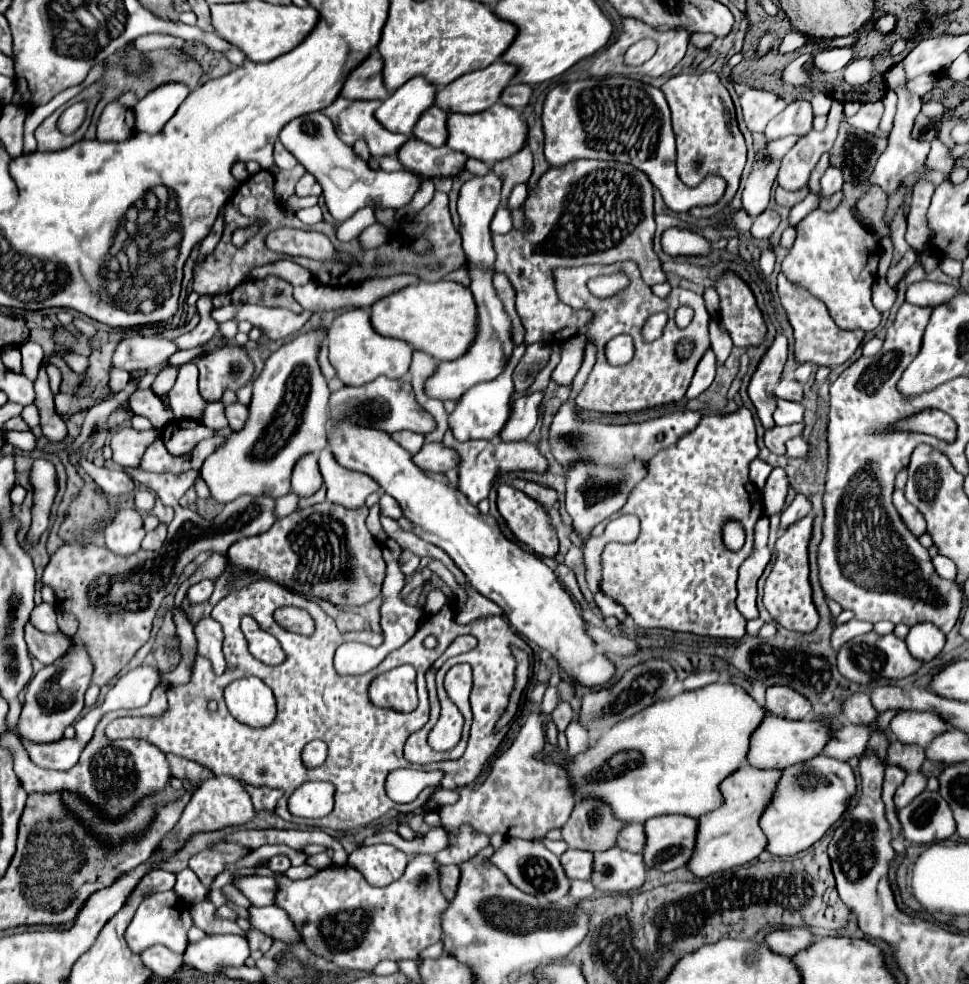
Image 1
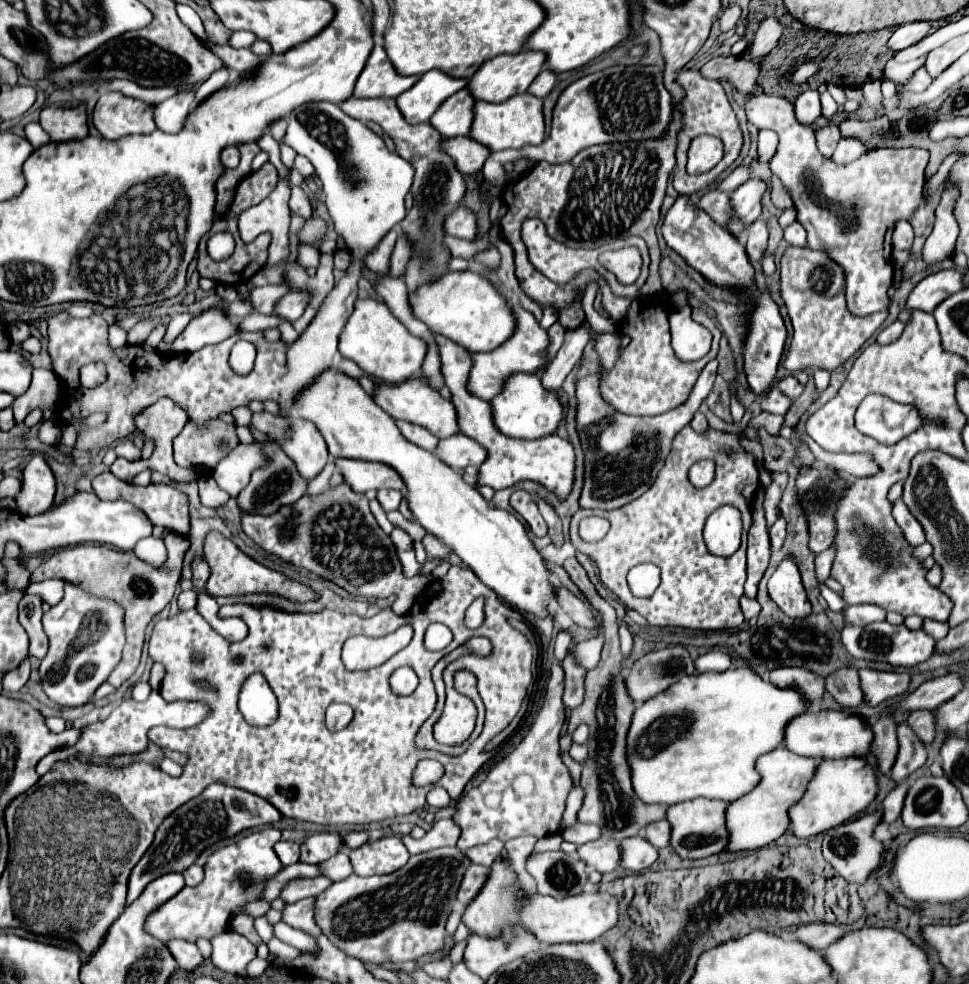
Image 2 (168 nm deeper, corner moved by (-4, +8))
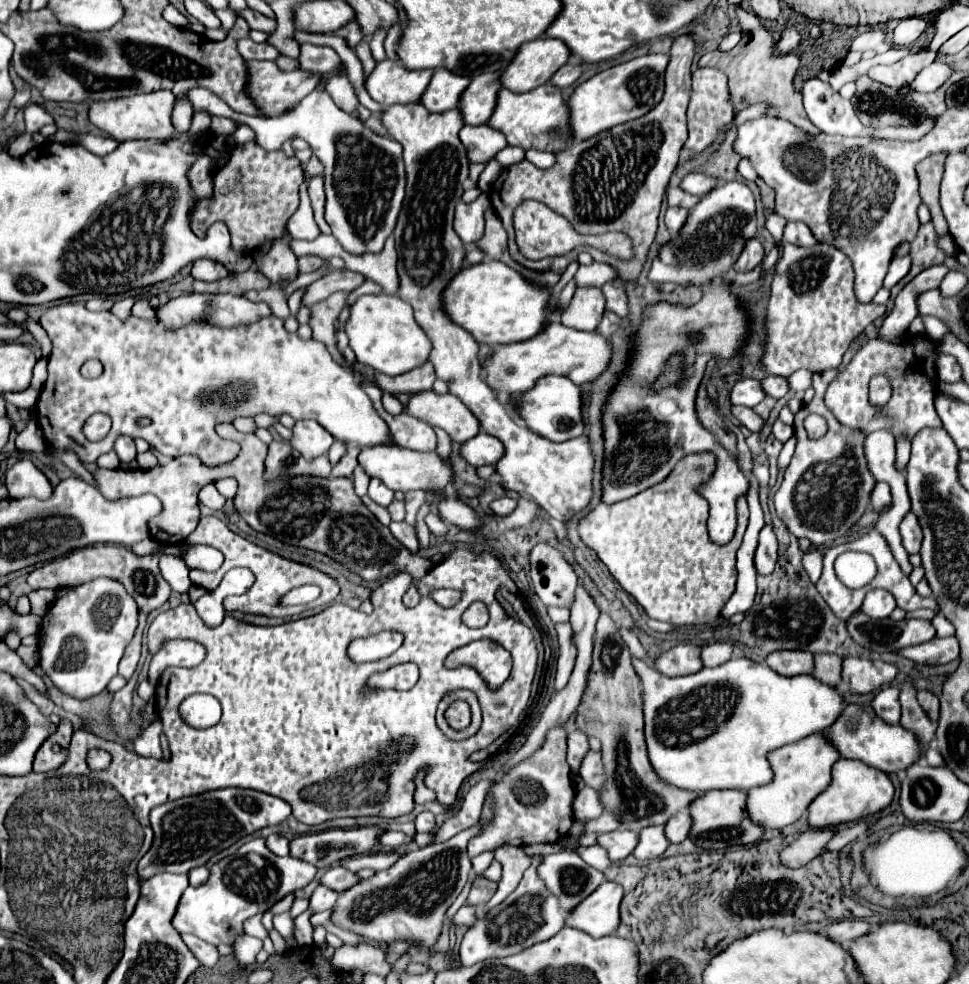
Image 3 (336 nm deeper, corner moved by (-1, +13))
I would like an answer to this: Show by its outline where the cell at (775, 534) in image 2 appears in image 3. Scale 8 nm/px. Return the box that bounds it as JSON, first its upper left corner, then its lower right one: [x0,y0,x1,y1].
[755,524,777,574]

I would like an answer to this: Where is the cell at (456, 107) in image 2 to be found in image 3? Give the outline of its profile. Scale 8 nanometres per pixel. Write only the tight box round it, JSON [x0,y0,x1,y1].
[461,72,501,124]

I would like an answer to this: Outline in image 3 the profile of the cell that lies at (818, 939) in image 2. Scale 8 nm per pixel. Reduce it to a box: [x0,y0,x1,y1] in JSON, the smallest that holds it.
[827,920,871,946]

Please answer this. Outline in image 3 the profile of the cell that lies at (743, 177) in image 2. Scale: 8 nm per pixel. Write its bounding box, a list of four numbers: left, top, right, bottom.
[679,174,717,196]

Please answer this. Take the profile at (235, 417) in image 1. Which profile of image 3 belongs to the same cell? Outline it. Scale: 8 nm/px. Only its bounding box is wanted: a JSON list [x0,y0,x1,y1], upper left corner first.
[291,420,333,460]

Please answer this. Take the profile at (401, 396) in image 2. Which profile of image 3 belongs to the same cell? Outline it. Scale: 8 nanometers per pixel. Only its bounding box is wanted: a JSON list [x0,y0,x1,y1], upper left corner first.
[405,390,481,442]

